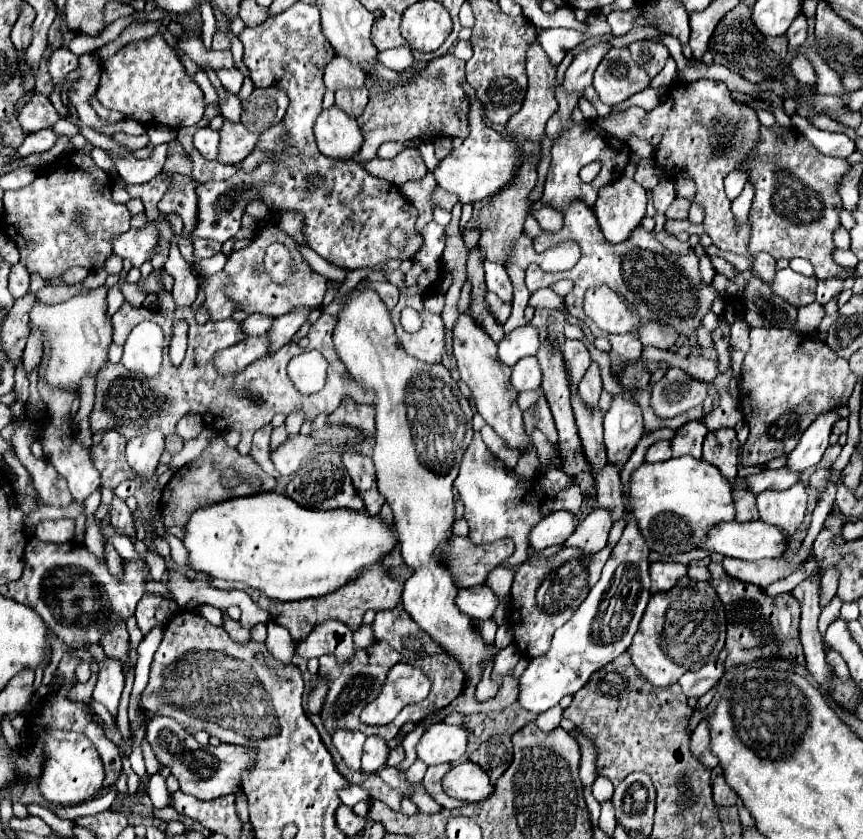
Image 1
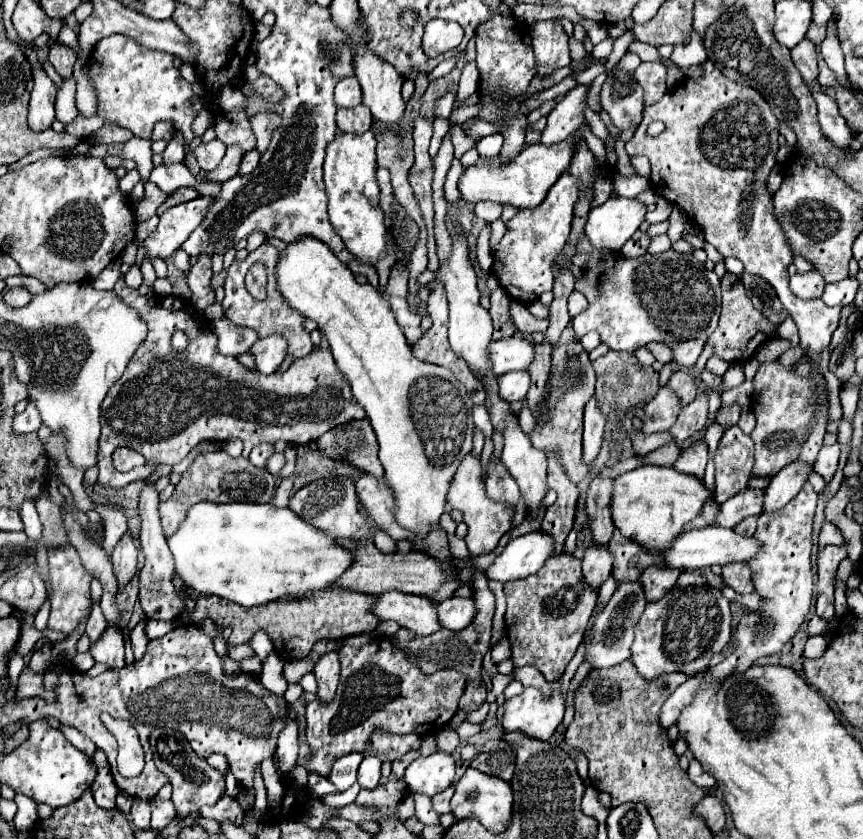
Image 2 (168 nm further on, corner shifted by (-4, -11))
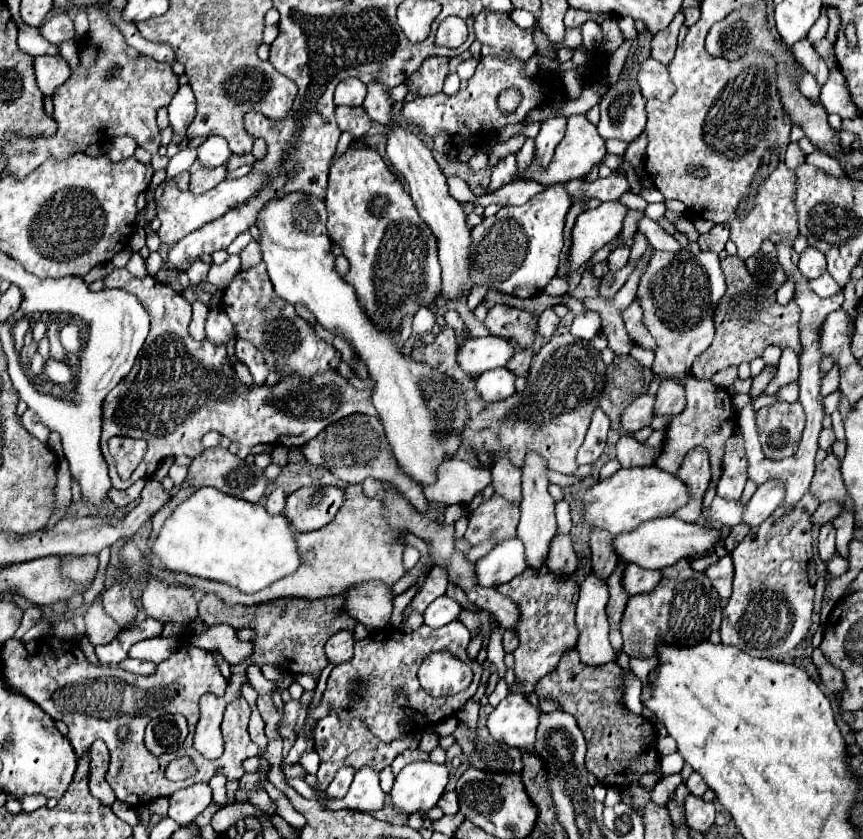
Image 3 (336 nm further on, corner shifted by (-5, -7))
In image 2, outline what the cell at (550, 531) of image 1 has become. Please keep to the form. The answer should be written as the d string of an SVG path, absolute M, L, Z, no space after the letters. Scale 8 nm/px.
M529 532L507 542L503 552L487 568L489 580L519 580L535 574L551 556L551 536L545 532Z

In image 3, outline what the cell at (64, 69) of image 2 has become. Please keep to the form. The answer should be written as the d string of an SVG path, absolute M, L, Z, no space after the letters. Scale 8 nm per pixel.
M66 12L52 14L40 28L40 34L50 44L62 44L64 40L74 40L74 22Z

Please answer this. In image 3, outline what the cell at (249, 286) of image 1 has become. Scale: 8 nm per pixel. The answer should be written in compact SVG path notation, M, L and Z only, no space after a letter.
M264 262L256 264L254 268L240 270L230 286L224 290L222 310L232 320L238 338L250 340L258 350L264 352L270 370L280 372L280 378L290 374L298 374L304 378L312 378L314 374L336 370L338 364L338 350L314 334L314 328L298 318L294 306L286 300L280 300L276 292L272 292L272 282L268 280L268 272Z

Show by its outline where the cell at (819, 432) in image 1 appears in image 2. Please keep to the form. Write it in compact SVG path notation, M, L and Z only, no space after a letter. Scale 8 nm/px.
M789 464L777 476L771 478L769 486L765 488L763 512L775 512L783 508L793 496L797 496L799 488L807 482L807 476L813 468L803 468L803 464Z

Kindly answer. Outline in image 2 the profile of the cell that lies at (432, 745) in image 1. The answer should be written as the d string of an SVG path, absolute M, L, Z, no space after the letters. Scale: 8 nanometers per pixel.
M435 752L427 758L419 756L407 766L403 782L411 794L435 796L453 784L455 764L455 758L445 752Z

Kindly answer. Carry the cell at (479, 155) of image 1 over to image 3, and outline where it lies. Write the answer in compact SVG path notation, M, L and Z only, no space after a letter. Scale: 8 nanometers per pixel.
M584 114L580 116L570 116L568 118L568 132L564 136L564 140L556 146L556 152L552 156L552 162L544 168L540 168L540 164L536 164L536 158L524 168L516 172L516 180L534 180L542 186L552 186L556 182L570 182L574 178L584 178L584 174L588 174L592 170L594 164L600 164L602 158L606 154L606 146L604 146L604 138L598 134L596 126L592 126Z

